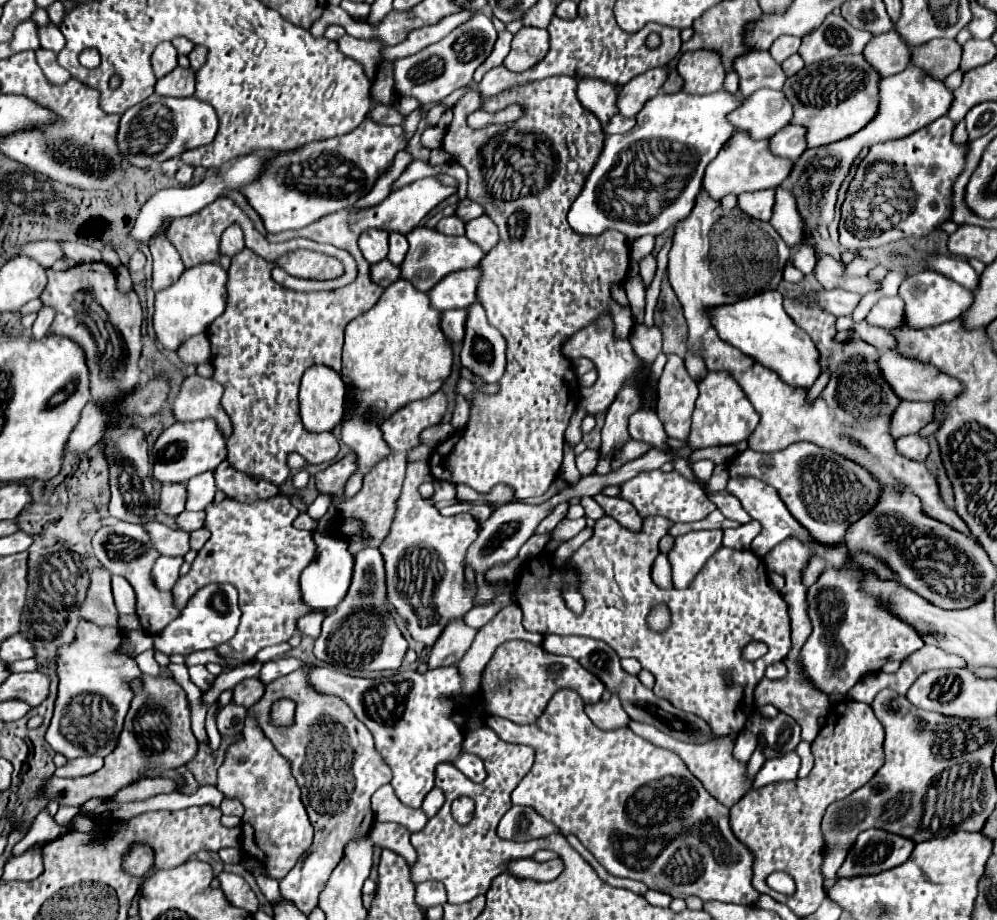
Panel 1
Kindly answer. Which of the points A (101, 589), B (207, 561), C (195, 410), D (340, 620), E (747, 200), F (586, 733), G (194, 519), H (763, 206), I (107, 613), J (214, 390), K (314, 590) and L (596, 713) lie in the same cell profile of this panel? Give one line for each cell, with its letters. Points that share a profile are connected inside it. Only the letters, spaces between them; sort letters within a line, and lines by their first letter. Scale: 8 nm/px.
A I
B
C J
D
E H
F
G
K
L

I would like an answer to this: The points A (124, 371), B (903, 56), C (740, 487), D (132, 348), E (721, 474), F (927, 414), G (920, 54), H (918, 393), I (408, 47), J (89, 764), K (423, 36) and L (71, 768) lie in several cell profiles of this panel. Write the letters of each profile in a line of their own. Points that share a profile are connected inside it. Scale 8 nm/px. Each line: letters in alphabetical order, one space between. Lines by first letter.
A D
B
C
E
F
G
H
I K
J L

